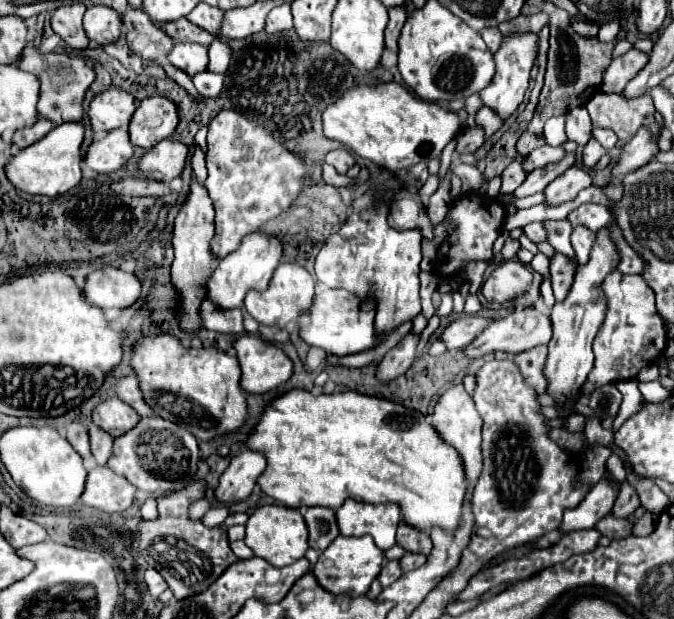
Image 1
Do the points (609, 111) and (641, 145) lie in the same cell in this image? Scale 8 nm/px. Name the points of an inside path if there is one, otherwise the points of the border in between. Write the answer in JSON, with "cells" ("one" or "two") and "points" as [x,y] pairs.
{"cells":"two","points":[[623,144],[629,142],[629,140],[632,140],[639,133],[640,129],[646,129],[646,131],[650,134],[650,137],[654,141],[658,141]]}

